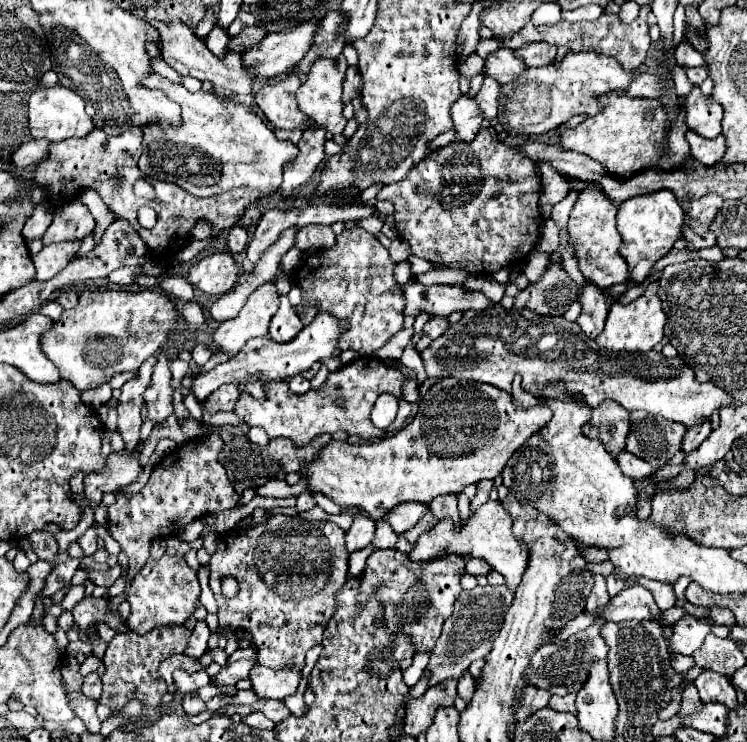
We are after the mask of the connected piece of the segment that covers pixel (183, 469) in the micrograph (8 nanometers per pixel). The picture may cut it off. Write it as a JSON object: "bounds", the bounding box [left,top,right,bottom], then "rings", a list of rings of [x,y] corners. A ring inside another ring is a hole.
{"bounds":[107,432,239,586],"rings":[[[211,432],[199,436],[163,456],[149,478],[149,482],[137,494],[123,494],[117,496],[117,502],[109,506],[109,522],[107,530],[113,540],[119,542],[121,550],[129,558],[129,572],[127,572],[127,586],[135,572],[143,568],[149,558],[149,544],[155,538],[177,534],[189,522],[209,514],[209,512],[223,512],[233,508],[239,500],[225,468],[219,464],[217,456],[223,450],[223,440],[219,434]]]}

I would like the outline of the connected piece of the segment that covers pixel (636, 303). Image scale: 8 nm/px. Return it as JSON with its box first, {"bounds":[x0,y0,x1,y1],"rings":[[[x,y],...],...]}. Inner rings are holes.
{"bounds":[595,282,667,352],"rings":[[[651,282],[645,292],[629,302],[629,304],[613,304],[609,308],[609,316],[607,316],[607,324],[603,328],[603,332],[595,338],[595,342],[609,350],[609,352],[649,352],[655,348],[655,344],[661,342],[663,338],[663,326],[667,322],[667,316],[665,316],[665,310],[663,310],[663,304],[661,304],[661,298],[659,298],[659,284],[657,282]]]}

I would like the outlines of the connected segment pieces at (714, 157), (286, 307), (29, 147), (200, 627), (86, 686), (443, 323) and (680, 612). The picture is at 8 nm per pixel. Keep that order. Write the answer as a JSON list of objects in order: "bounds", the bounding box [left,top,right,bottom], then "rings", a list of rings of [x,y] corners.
[{"bounds":[687,130,727,164],"rings":[[[689,130],[687,132],[687,142],[691,146],[691,156],[695,160],[699,160],[701,164],[717,164],[727,150],[723,136],[717,136],[713,140],[709,140],[709,138],[703,138],[703,136]]]},{"bounds":[269,296,303,342],"rings":[[[281,296],[281,306],[279,306],[279,310],[273,316],[271,326],[269,326],[271,340],[287,342],[287,340],[293,340],[301,330],[303,330],[303,324],[301,324],[295,308],[291,306],[287,296]]]},{"bounds":[9,140,51,168],"rings":[[[31,140],[27,144],[21,144],[9,158],[9,162],[15,168],[25,168],[25,166],[33,166],[39,164],[39,160],[43,160],[43,156],[47,156],[47,148],[51,142],[47,140]]]},{"bounds":[185,622,211,658],"rings":[[[197,622],[195,630],[193,630],[191,638],[189,638],[189,644],[187,644],[185,654],[191,656],[191,658],[201,658],[205,654],[205,650],[207,650],[209,636],[211,636],[211,632],[209,632],[207,624],[205,622]]]},{"bounds":[81,674,101,700],"rings":[[[89,674],[83,678],[83,686],[81,686],[81,692],[87,696],[87,698],[93,698],[93,700],[99,700],[101,696],[101,680],[97,674]]]},{"bounds":[423,316,451,338],"rings":[[[435,316],[435,318],[431,318],[427,324],[425,324],[425,328],[423,328],[423,332],[429,336],[429,338],[439,338],[439,336],[443,336],[445,332],[447,332],[447,328],[449,328],[451,324],[449,324],[449,320],[447,318],[443,318],[443,316]]]},{"bounds":[651,606,688,625],"rings":[[[673,606],[668,610],[660,611],[660,616],[652,618],[651,620],[657,620],[658,622],[661,622],[663,625],[673,625],[675,624],[675,622],[687,615],[688,614],[682,608]]]}]

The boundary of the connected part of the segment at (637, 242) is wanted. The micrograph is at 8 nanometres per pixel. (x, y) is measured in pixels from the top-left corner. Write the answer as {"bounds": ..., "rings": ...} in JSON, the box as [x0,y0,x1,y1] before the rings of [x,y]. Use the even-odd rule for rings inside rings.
{"bounds":[617,190,683,286],"rings":[[[659,190],[645,196],[635,196],[625,200],[617,214],[617,230],[621,234],[619,252],[629,264],[629,282],[639,286],[651,274],[651,268],[659,258],[663,258],[673,244],[681,238],[683,228],[683,210],[679,200],[671,190]]]}

